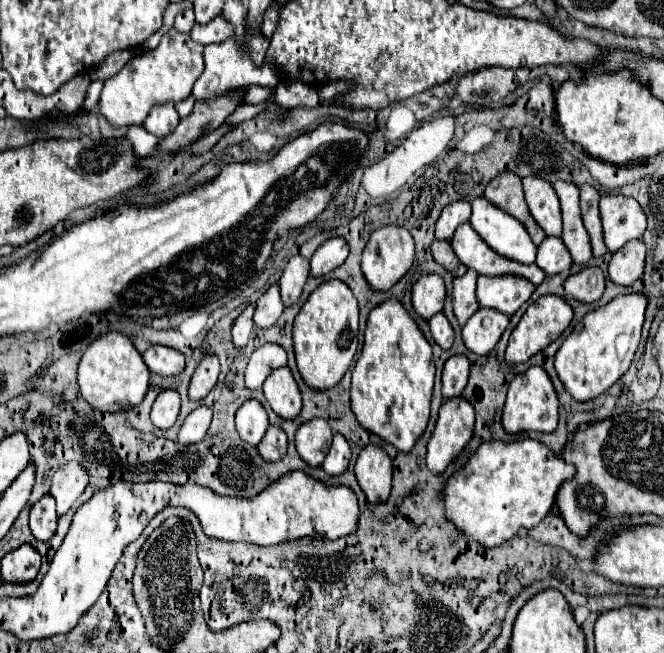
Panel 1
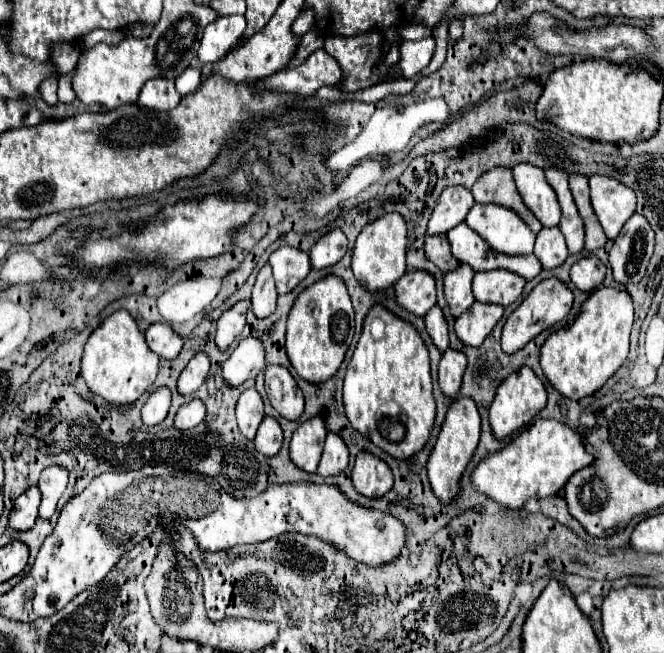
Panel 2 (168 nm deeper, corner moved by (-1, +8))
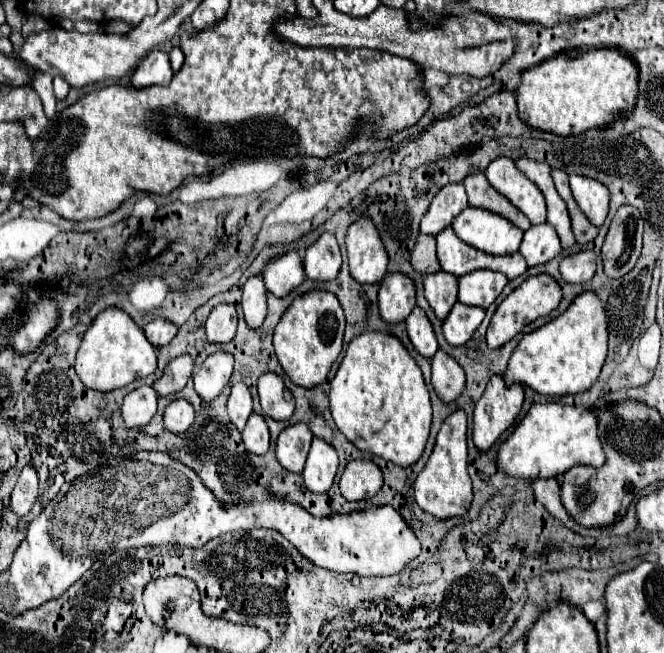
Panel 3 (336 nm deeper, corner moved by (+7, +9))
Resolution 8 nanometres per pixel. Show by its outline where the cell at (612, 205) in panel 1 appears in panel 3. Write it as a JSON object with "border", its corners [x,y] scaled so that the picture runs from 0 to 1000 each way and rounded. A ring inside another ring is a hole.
{"border":[[[860,268],[857,271],[863,302],[875,323],[884,329],[884,335],[896,345],[905,348],[914,323],[917,323],[917,292],[908,286],[902,277],[878,268]]]}

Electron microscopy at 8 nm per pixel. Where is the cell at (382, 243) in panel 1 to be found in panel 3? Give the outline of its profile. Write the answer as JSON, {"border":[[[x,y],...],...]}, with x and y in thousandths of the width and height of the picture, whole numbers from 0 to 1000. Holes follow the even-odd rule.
{"border":[[[541,335],[523,354],[526,412],[541,433],[571,433],[583,415],[583,384],[568,348],[556,335]]]}

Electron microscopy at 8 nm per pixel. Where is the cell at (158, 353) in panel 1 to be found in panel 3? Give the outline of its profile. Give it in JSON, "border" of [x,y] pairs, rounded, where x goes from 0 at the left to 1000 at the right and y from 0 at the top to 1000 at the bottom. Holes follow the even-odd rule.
{"border":[[[239,485],[218,498],[218,513],[233,531],[245,531],[248,525],[258,525],[258,519],[267,513],[267,498]]]}

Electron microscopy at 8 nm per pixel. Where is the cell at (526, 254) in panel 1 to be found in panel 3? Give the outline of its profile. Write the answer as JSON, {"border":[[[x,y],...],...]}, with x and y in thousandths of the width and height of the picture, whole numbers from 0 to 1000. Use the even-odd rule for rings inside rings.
{"border":[[[718,317],[697,320],[691,332],[682,335],[679,351],[694,369],[736,391],[776,387],[788,363],[788,354],[764,342],[764,335]]]}

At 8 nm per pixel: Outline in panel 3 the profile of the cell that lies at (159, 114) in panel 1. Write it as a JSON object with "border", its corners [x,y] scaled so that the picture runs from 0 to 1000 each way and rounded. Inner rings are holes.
{"border":[[[227,78],[215,96],[203,106],[197,115],[197,130],[200,133],[224,133],[230,127],[252,130],[261,118],[261,106],[255,100],[255,84],[248,78]]]}

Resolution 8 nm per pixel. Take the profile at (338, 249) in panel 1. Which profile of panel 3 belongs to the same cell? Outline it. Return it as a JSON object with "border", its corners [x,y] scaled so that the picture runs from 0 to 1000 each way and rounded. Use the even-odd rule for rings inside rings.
{"border":[[[486,357],[459,387],[459,418],[471,430],[498,430],[514,412],[514,384],[498,357]]]}

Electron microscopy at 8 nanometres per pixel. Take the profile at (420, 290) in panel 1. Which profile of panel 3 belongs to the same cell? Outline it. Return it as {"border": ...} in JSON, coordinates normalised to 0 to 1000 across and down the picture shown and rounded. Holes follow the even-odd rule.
{"border":[[[589,418],[571,440],[571,482],[583,495],[604,495],[625,470],[625,436],[607,418]]]}

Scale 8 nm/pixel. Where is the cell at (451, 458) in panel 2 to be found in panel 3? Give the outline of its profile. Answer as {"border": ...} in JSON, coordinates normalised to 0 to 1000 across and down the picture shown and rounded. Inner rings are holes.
{"border":[[[688,626],[664,651],[664,660],[658,663],[655,688],[643,712],[631,724],[622,749],[625,749],[625,767],[631,770],[631,776],[640,786],[652,789],[655,795],[697,792],[706,783],[712,752],[709,752],[709,730],[703,724],[703,636],[700,629]]]}

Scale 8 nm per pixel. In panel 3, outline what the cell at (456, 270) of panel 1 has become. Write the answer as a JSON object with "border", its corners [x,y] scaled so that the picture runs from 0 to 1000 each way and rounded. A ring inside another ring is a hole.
{"border":[[[631,360],[628,375],[619,387],[619,406],[625,415],[631,415],[634,421],[643,418],[658,418],[661,400],[658,400],[658,384],[655,384],[655,363],[652,360]]]}

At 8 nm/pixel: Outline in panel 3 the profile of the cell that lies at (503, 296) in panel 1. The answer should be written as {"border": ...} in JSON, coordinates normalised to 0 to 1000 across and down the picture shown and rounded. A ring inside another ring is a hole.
{"border":[[[715,415],[691,424],[691,461],[733,473],[764,436],[764,424],[748,415]]]}

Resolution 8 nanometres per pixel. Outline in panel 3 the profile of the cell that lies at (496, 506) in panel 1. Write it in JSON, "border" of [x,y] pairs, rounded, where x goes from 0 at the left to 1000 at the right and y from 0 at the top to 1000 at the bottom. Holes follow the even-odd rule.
{"border":[[[842,614],[800,620],[788,645],[755,681],[748,700],[748,712],[764,727],[782,734],[839,730],[866,712],[905,715],[908,709],[911,709],[911,694],[899,660],[899,636],[890,626]]]}

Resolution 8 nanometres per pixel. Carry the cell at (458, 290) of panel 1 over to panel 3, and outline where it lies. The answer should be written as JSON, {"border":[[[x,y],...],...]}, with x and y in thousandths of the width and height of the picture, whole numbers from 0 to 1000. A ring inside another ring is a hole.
{"border":[[[670,415],[640,421],[637,446],[655,485],[667,492],[688,461],[688,424],[673,421]]]}

